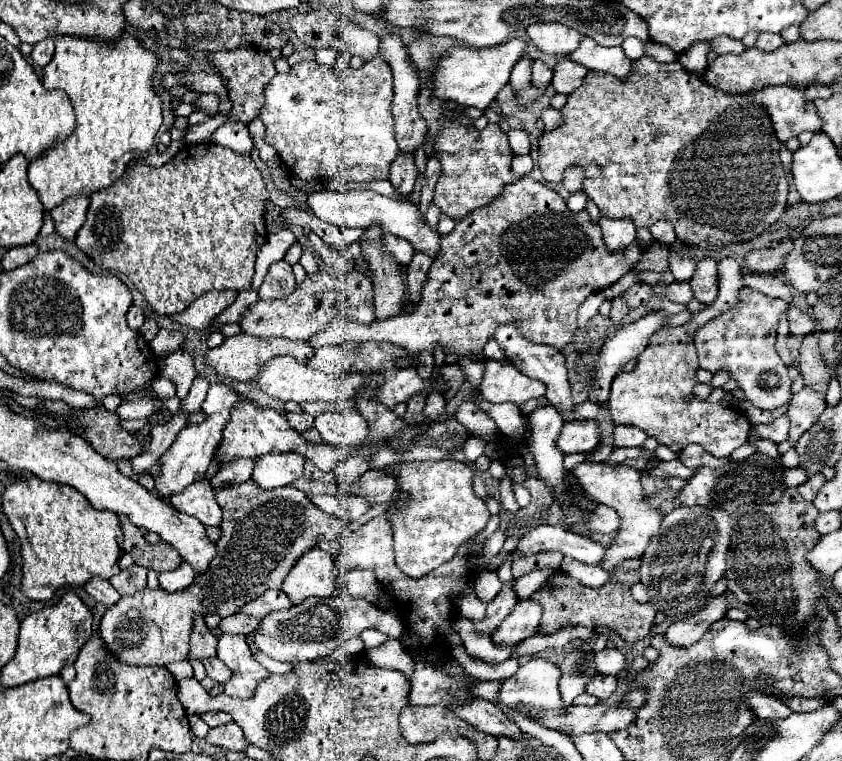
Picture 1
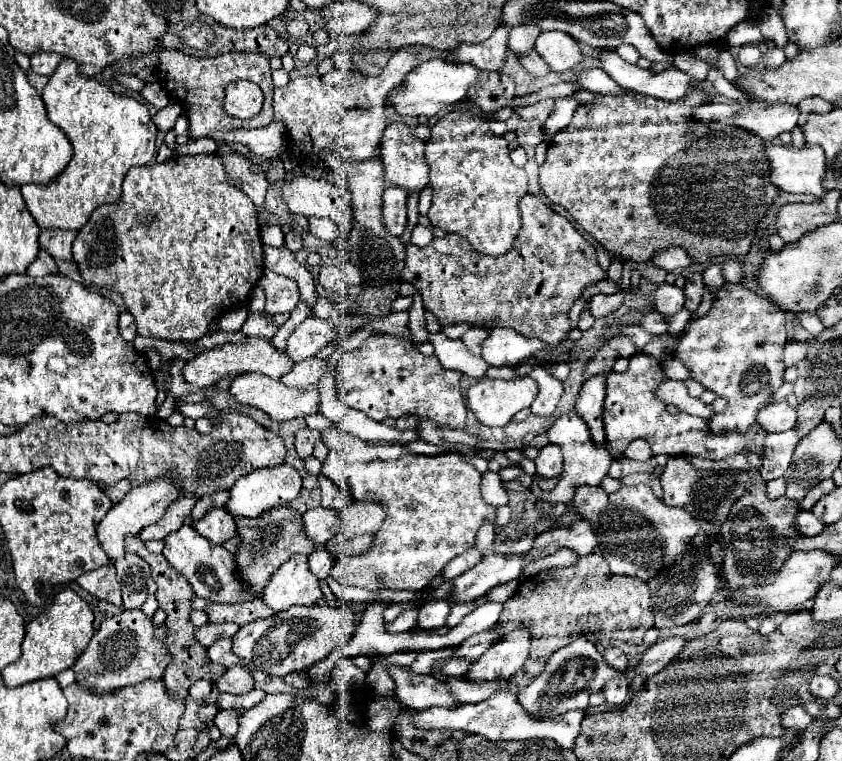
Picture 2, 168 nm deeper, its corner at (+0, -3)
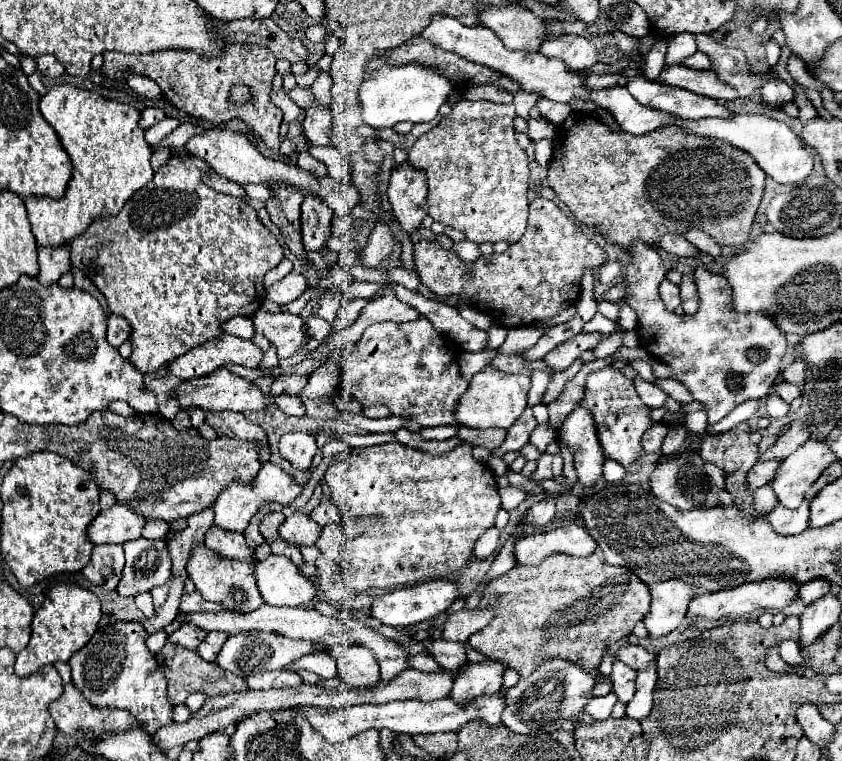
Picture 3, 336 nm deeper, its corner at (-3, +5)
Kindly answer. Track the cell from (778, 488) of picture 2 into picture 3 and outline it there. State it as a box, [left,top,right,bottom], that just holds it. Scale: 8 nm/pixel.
[754,483,778,513]

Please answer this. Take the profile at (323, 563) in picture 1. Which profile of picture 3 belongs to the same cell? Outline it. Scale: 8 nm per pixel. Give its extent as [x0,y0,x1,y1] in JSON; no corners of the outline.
[256,553,316,607]

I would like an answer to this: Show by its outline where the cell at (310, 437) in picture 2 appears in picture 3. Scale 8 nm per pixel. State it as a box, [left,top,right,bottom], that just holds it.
[280,433,316,469]

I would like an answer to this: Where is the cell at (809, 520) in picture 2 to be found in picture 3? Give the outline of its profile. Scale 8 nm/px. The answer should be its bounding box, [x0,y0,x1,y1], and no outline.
[768,501,810,535]

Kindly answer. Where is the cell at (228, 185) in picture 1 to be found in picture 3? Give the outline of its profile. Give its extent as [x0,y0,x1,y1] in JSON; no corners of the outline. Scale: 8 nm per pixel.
[70,157,284,373]

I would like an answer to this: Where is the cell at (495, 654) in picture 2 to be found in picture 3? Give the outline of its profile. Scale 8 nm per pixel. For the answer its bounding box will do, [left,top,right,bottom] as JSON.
[450,657,508,701]

